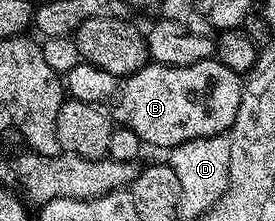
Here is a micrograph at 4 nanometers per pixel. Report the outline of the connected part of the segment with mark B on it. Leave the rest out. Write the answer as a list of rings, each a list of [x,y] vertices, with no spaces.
[[[214,57],[184,67],[167,67],[164,63],[151,61],[137,73],[122,77],[98,71],[93,65],[81,61],[66,75],[65,91],[72,99],[104,108],[118,126],[133,129],[144,144],[151,146],[152,143],[164,149],[176,147],[190,139],[204,139],[230,132],[243,96],[240,76]]]

